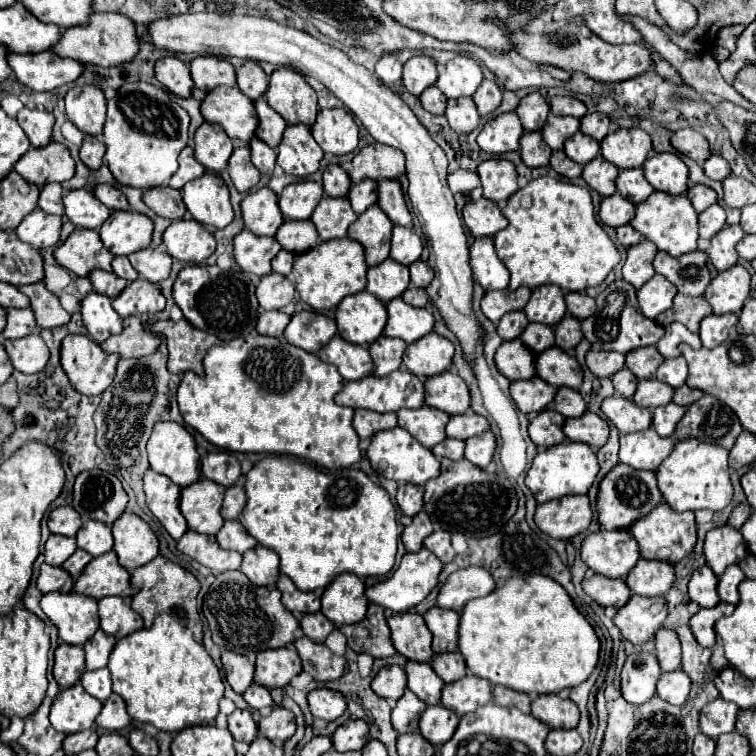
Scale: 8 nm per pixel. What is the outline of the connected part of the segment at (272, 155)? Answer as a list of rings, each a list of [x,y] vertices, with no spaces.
[[[256,136],[250,140],[250,150],[252,150],[252,162],[254,162],[254,166],[262,174],[272,176],[274,166],[276,166],[276,150],[272,150],[268,144],[262,144],[262,140],[258,140]]]

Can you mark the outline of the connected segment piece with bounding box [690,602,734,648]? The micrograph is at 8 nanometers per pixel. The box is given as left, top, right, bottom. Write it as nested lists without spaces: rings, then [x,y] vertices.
[[[720,602],[714,608],[700,608],[698,614],[690,618],[690,630],[698,644],[704,648],[712,648],[716,642],[716,632],[714,632],[714,622],[722,616],[730,616],[734,612],[734,606],[728,602]]]

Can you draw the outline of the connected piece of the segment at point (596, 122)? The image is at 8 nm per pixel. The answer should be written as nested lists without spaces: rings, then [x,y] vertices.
[[[594,112],[594,114],[586,114],[582,120],[580,120],[580,130],[594,138],[594,140],[602,140],[608,130],[610,130],[610,118],[606,114],[600,114],[600,112]]]

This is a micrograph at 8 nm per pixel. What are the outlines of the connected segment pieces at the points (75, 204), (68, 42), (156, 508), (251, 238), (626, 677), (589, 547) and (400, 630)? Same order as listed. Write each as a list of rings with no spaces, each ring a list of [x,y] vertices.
[[[70,190],[64,196],[64,214],[76,228],[100,230],[104,220],[110,216],[110,210],[96,200],[88,190]]]
[[[94,12],[90,14],[90,20],[78,28],[66,28],[60,34],[58,44],[50,48],[52,52],[58,52],[62,58],[74,58],[82,60],[82,64],[94,64],[94,66],[120,66],[128,60],[132,60],[138,52],[138,38],[134,22],[122,14],[116,12]]]
[[[146,470],[144,472],[144,494],[150,512],[160,520],[160,524],[168,530],[168,534],[178,540],[188,532],[188,524],[182,518],[178,508],[180,504],[180,486],[176,486],[170,478]]]
[[[242,230],[234,238],[234,260],[250,274],[266,276],[272,272],[270,260],[282,250],[282,246],[272,236],[256,236],[250,230]]]
[[[650,652],[632,654],[622,666],[622,698],[630,704],[644,704],[656,694],[656,682],[660,678],[658,660]]]
[[[598,530],[584,538],[582,562],[606,578],[626,578],[640,558],[636,538],[630,530]]]
[[[414,612],[394,614],[386,620],[386,624],[392,632],[394,648],[400,656],[416,662],[428,662],[434,656],[430,648],[432,634],[426,628],[424,618],[420,614],[414,614]]]

